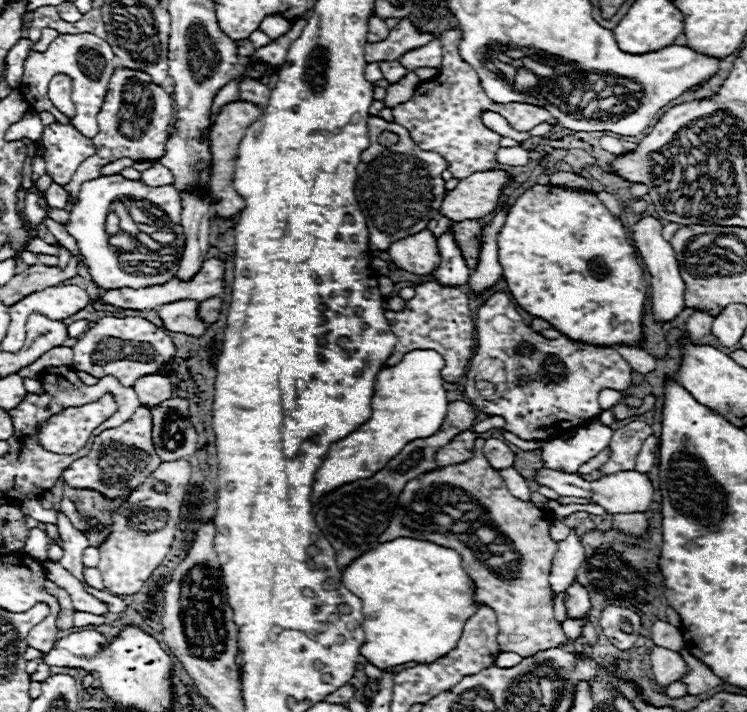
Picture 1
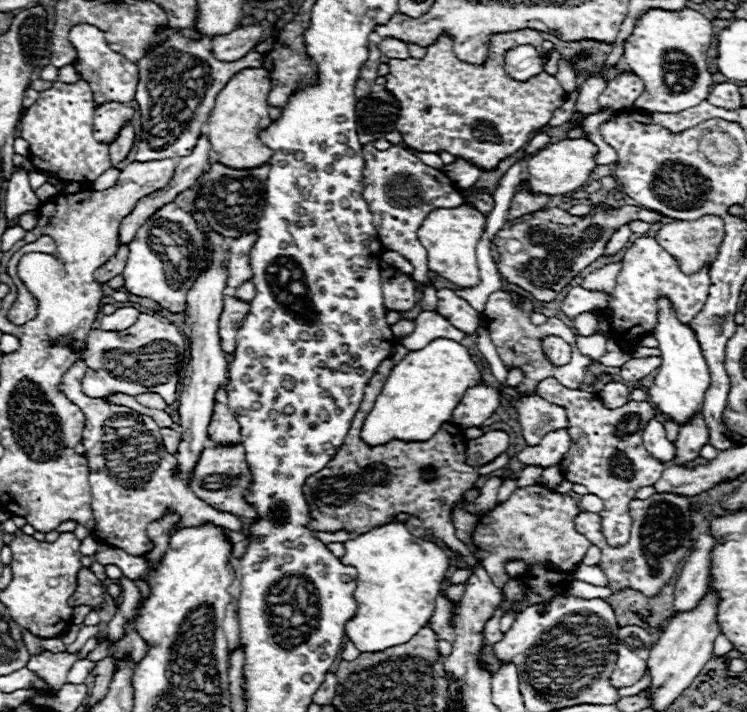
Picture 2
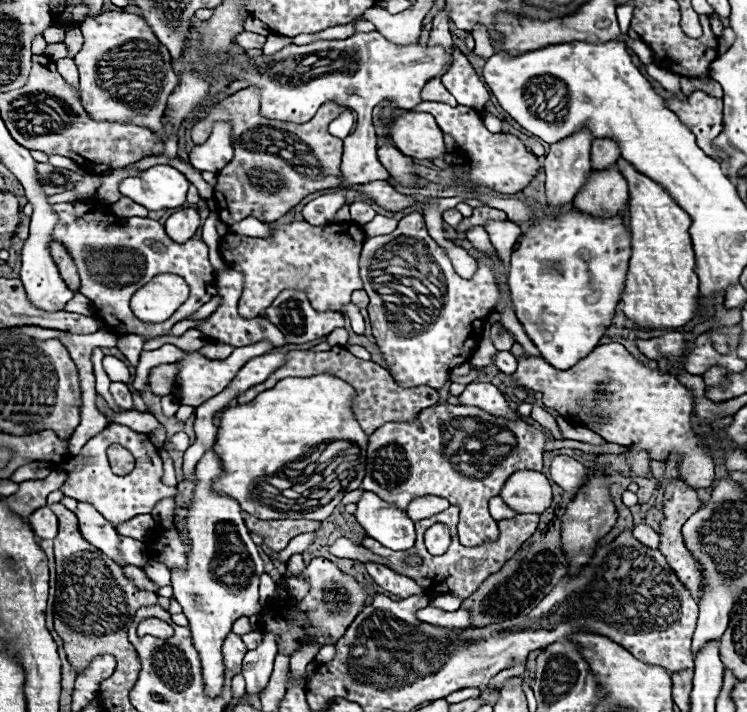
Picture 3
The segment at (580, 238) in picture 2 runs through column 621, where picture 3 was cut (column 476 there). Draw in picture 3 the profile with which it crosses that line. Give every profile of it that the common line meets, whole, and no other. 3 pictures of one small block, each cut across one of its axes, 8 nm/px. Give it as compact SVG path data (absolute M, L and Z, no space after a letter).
M480 206L480 208L474 208L474 214L472 214L472 216L462 218L462 222L460 222L454 230L456 230L458 238L464 240L468 228L486 226L488 220L506 220L506 214L504 214L502 210L496 210L496 208L490 208L490 206Z

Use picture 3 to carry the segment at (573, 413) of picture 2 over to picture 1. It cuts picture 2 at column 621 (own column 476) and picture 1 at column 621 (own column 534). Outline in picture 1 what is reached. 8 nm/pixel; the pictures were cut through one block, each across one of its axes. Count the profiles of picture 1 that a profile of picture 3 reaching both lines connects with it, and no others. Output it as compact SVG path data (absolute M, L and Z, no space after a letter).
M630 422L624 428L616 430L610 442L612 456L610 460L600 468L604 474L620 472L620 470L634 470L636 456L640 452L642 442L652 434L652 428L644 422Z

